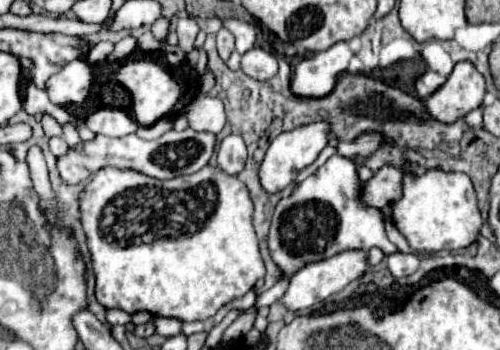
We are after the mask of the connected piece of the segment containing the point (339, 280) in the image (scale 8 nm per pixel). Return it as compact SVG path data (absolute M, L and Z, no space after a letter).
M348 250L342 254L336 254L332 258L326 258L322 262L314 262L310 266L304 266L302 270L298 270L292 278L290 278L290 286L282 298L282 302L286 304L288 310L304 310L310 308L312 304L326 300L328 296L340 292L342 288L346 288L352 280L358 280L360 276L364 276L364 272L370 268L368 262L368 252L366 250Z

